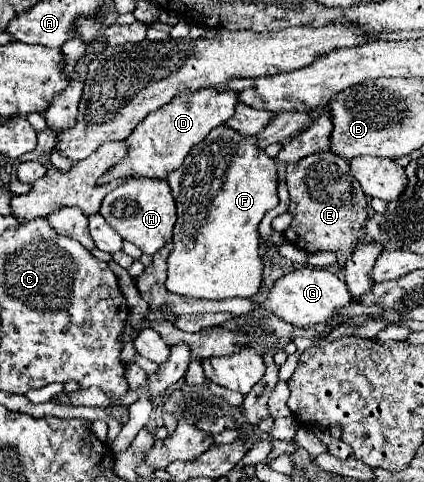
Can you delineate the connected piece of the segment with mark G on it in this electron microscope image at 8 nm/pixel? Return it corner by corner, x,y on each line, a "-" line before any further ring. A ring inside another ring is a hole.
299,268
293,270
285,276
281,276
267,300
261,304
263,310
269,310
271,314
279,316
281,320
293,324
293,326
311,326
311,324
319,324
325,322
335,310
343,308
349,304
349,300
353,300
353,296
347,290
347,284
343,280
339,280
333,272
329,270
315,270
315,268

